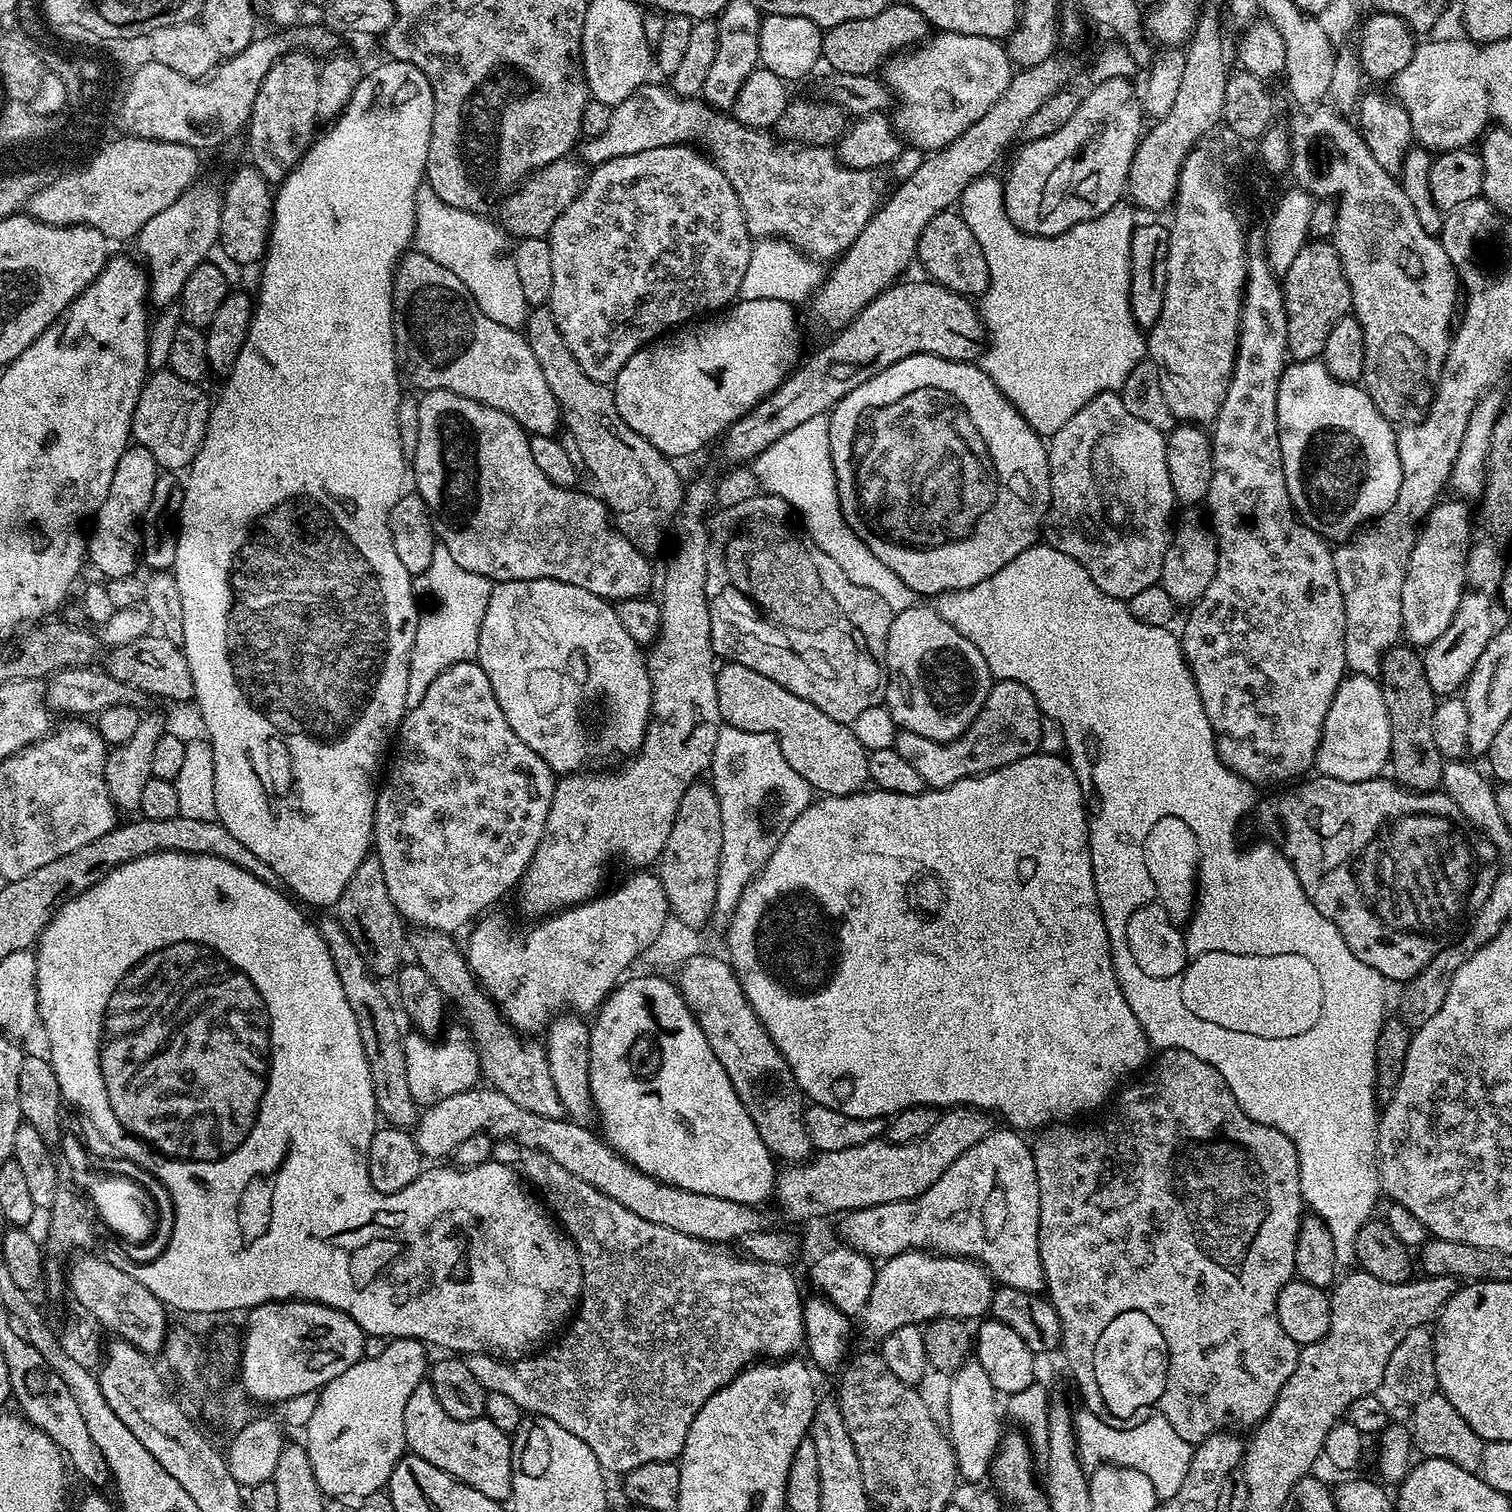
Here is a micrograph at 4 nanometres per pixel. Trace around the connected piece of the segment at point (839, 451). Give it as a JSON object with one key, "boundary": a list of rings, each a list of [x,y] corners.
{"boundary":[[[917,352],[914,356],[907,356],[898,362],[894,362],[894,366],[890,366],[886,370],[882,370],[874,378],[870,378],[866,382],[862,382],[862,386],[858,386],[858,390],[850,390],[850,394],[846,394],[846,398],[842,398],[836,403],[830,415],[827,417],[830,426],[830,454],[832,455],[832,465],[834,466],[834,474],[836,475],[836,489],[840,495],[840,506],[844,510],[844,518],[852,531],[856,533],[856,537],[860,539],[874,554],[874,558],[878,558],[878,562],[883,562],[885,566],[890,566],[890,570],[894,570],[894,574],[898,574],[898,578],[902,578],[902,582],[906,582],[906,586],[910,586],[914,594],[920,592],[929,598],[935,598],[941,592],[957,592],[958,590],[966,590],[978,586],[978,582],[982,582],[986,578],[990,578],[998,570],[1002,570],[1002,566],[1006,566],[1006,562],[1010,562],[1014,558],[1018,558],[1018,554],[1022,554],[1022,550],[1031,548],[1037,543],[1038,537],[1042,532],[1042,525],[1048,514],[1048,507],[1052,501],[1050,494],[1050,466],[1048,465],[1048,450],[1045,441],[1036,433],[1032,427],[1026,422],[1026,418],[1022,418],[1022,414],[1000,393],[998,386],[994,386],[994,382],[984,373],[983,368],[972,362],[961,362],[959,360],[947,360],[941,356],[931,356],[929,352]]]}

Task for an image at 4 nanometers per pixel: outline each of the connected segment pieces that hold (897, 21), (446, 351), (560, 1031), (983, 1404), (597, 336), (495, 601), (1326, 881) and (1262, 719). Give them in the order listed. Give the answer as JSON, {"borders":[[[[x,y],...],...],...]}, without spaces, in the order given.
{"borders":[[[[893,2],[886,10],[882,10],[882,14],[874,18],[842,22],[827,29],[823,33],[824,41],[820,51],[823,63],[825,65],[828,63],[833,73],[870,76],[893,54],[921,43],[929,32],[928,19],[918,14],[918,10],[914,10],[906,2]]],[[[418,250],[409,251],[396,266],[396,274],[392,282],[392,337],[396,343],[396,358],[401,373],[407,379],[409,376],[420,387],[420,390],[424,392],[446,390],[458,394],[462,398],[477,400],[478,403],[490,406],[494,410],[502,410],[506,414],[510,414],[510,418],[517,420],[525,432],[534,436],[556,436],[561,431],[562,413],[554,398],[554,390],[550,390],[550,385],[542,374],[542,366],[538,366],[538,358],[534,358],[534,350],[530,350],[523,331],[507,328],[502,326],[502,322],[494,322],[491,318],[486,318],[486,314],[482,314],[482,310],[478,310],[470,290],[466,290],[466,286],[462,286],[462,281],[456,275],[450,274],[450,270],[446,270],[446,266],[438,266],[438,262],[434,262],[429,256]]],[[[576,1014],[557,1015],[546,1029],[548,1040],[543,1041],[543,1046],[548,1053],[550,1078],[554,1078],[554,1087],[558,1090],[565,1117],[578,1126],[592,1128],[596,1107],[590,1090],[590,1028],[580,1020],[583,1019]]],[[[970,1358],[956,1372],[951,1373],[951,1382],[948,1386],[948,1424],[946,1420],[946,1432],[955,1450],[957,1475],[964,1481],[980,1482],[986,1480],[991,1473],[992,1458],[996,1453],[997,1446],[1000,1444],[1000,1438],[1004,1432],[1004,1426],[1000,1422],[1000,1414],[996,1399],[998,1393],[990,1381],[986,1370],[982,1368],[982,1364],[975,1358]]],[[[686,144],[658,146],[654,150],[642,150],[638,154],[610,158],[605,164],[595,165],[589,171],[584,189],[580,191],[578,198],[574,198],[574,202],[570,202],[570,206],[566,206],[566,210],[562,210],[558,222],[554,222],[546,239],[553,271],[553,285],[547,307],[552,309],[554,322],[558,322],[558,330],[562,330],[562,339],[566,342],[570,354],[574,354],[574,362],[582,366],[586,378],[594,378],[594,382],[606,385],[611,385],[615,381],[622,366],[626,366],[628,359],[639,348],[651,345],[657,338],[677,326],[687,325],[703,317],[700,316],[703,312],[716,314],[727,309],[739,297],[742,277],[746,275],[746,266],[750,266],[750,254],[754,243],[754,238],[746,226],[744,211],[738,202],[738,194],[734,194],[734,186],[726,182],[726,174],[722,174],[722,170],[718,170],[718,166],[713,164],[707,155]]],[[[502,580],[493,587],[490,602],[486,606],[486,618],[482,618],[482,630],[478,634],[478,650],[476,660],[486,670],[486,678],[490,678],[490,686],[494,686],[494,698],[498,698],[498,706],[502,706],[502,714],[506,714],[506,722],[550,766],[557,774],[571,774],[587,769],[595,760],[608,756],[612,751],[635,753],[643,743],[648,731],[648,722],[652,714],[652,679],[648,673],[648,661],[641,645],[630,638],[626,626],[618,618],[615,607],[598,594],[590,594],[590,590],[582,590],[582,586],[570,586],[557,580]]],[[[1319,774],[1313,775],[1313,777],[1313,780],[1301,779],[1299,783],[1292,786],[1297,786],[1297,788],[1292,788],[1289,792],[1280,792],[1277,796],[1270,797],[1268,804],[1262,805],[1263,803],[1261,803],[1259,805],[1259,808],[1261,807],[1260,824],[1264,827],[1265,834],[1268,835],[1265,837],[1278,842],[1280,852],[1292,863],[1292,869],[1298,876],[1298,882],[1302,882],[1302,890],[1306,890],[1306,898],[1310,898],[1310,902],[1314,902],[1316,909],[1326,918],[1330,918],[1330,922],[1334,922],[1334,926],[1338,926],[1342,938],[1346,938],[1346,946],[1350,946],[1350,950],[1358,958],[1358,962],[1366,962],[1366,966],[1378,970],[1378,974],[1384,977],[1385,981],[1407,982],[1412,980],[1427,966],[1430,958],[1434,958],[1434,954],[1438,954],[1457,939],[1458,929],[1465,923],[1466,917],[1476,913],[1486,902],[1486,898],[1490,894],[1490,886],[1494,886],[1498,875],[1498,867],[1496,868],[1498,849],[1487,836],[1474,834],[1474,829],[1462,814],[1462,810],[1458,810],[1458,806],[1443,790],[1414,792],[1404,788],[1392,778],[1342,782],[1338,778]]],[[[1249,243],[1248,277],[1244,283],[1236,361],[1230,378],[1230,386],[1226,390],[1226,398],[1210,428],[1212,477],[1206,505],[1208,504],[1208,512],[1212,515],[1212,520],[1210,519],[1212,535],[1216,538],[1216,569],[1214,576],[1210,578],[1210,586],[1206,586],[1206,594],[1202,594],[1202,598],[1191,605],[1192,613],[1189,614],[1188,621],[1184,624],[1184,632],[1179,633],[1184,661],[1194,674],[1194,682],[1198,686],[1198,694],[1202,698],[1206,718],[1210,718],[1210,726],[1214,730],[1216,749],[1220,760],[1226,767],[1234,770],[1253,786],[1280,784],[1283,780],[1293,779],[1292,781],[1295,781],[1307,773],[1304,772],[1307,768],[1313,767],[1320,739],[1324,736],[1324,719],[1348,667],[1346,662],[1346,610],[1342,602],[1342,590],[1338,590],[1338,574],[1334,574],[1333,549],[1325,537],[1313,528],[1305,526],[1300,520],[1300,516],[1292,504],[1290,490],[1286,490],[1286,474],[1282,470],[1282,446],[1278,442],[1278,386],[1290,357],[1287,348],[1286,302],[1281,283],[1281,277],[1273,272],[1272,267],[1268,264],[1268,257],[1264,255],[1263,243]]]]}

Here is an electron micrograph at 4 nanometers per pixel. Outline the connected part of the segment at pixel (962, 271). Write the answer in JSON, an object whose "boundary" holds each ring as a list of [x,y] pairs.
{"boundary":[[[954,210],[940,212],[926,224],[926,229],[919,236],[919,246],[917,248],[917,261],[921,263],[929,276],[935,283],[943,285],[960,295],[980,296],[989,286],[989,267],[986,266],[985,254],[974,237],[974,232],[967,226],[963,215]]]}

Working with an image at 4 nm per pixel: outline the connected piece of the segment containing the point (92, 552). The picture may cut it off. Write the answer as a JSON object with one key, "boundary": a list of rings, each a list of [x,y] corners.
{"boundary":[[[138,443],[129,446],[122,458],[118,458],[118,466],[114,466],[114,479],[110,481],[106,502],[102,502],[91,521],[92,533],[89,531],[86,536],[86,559],[99,565],[108,580],[137,571],[136,564],[138,568],[142,556],[142,521],[152,501],[157,475],[154,454]]]}

